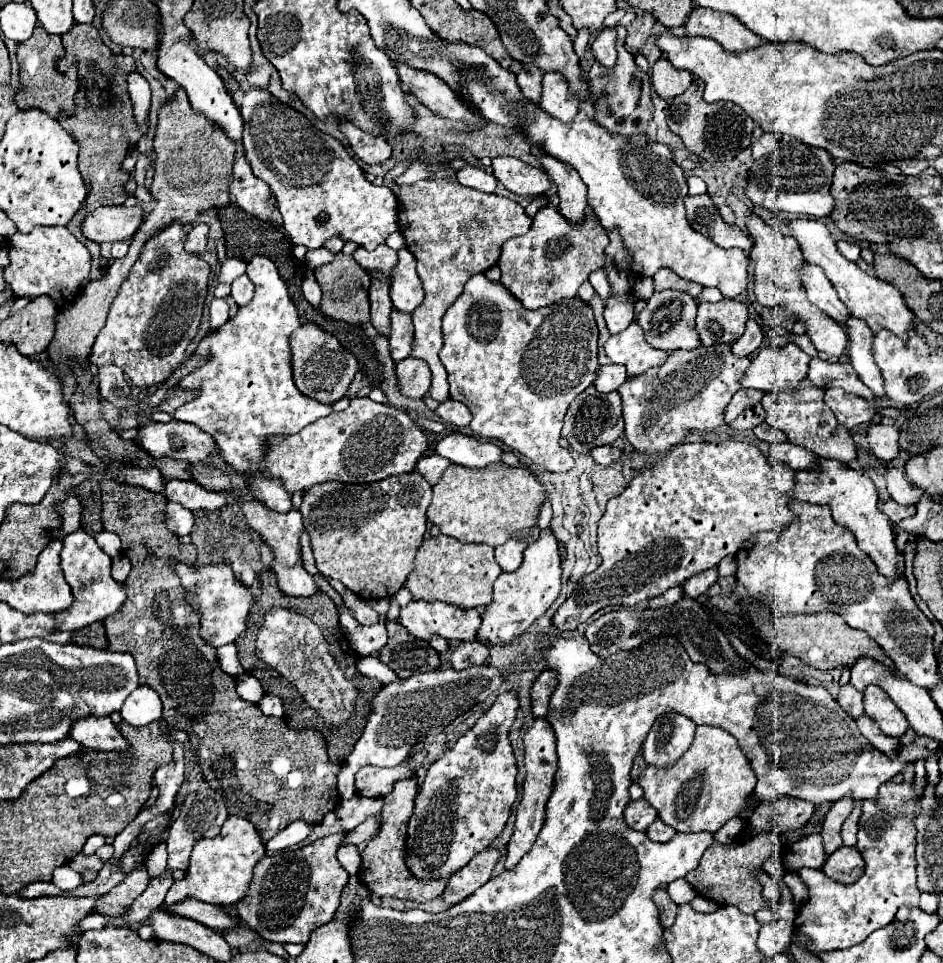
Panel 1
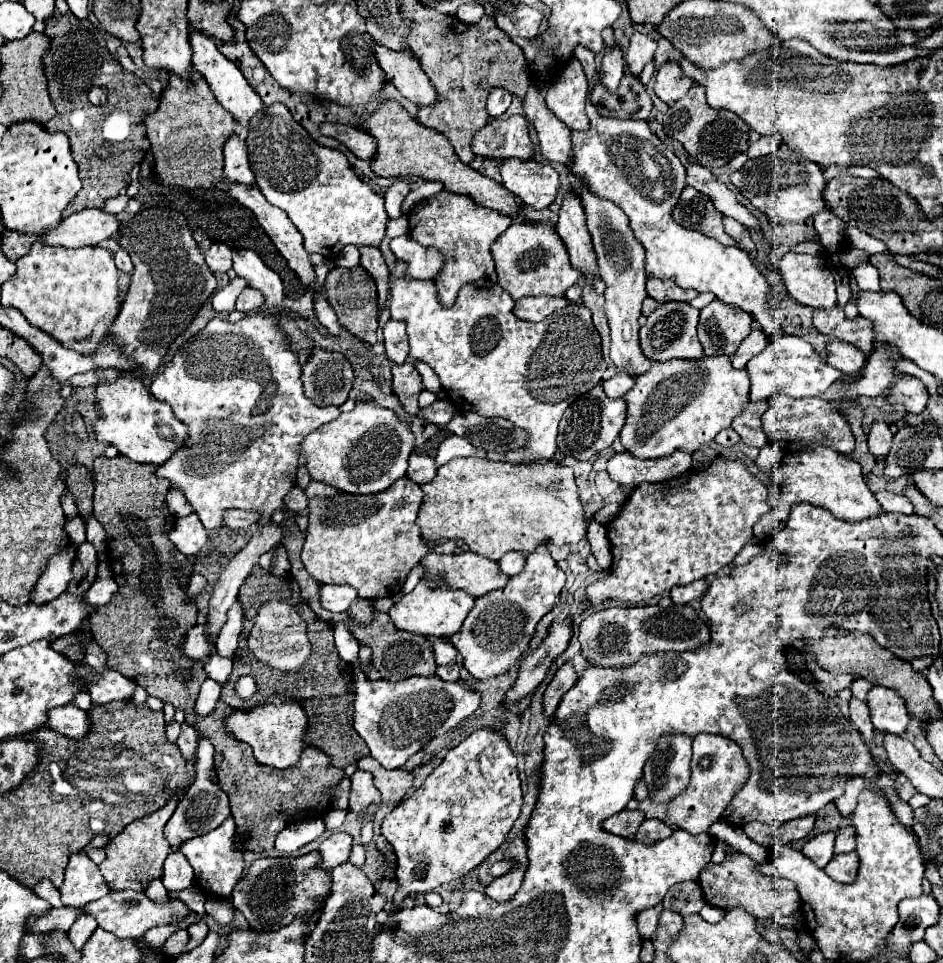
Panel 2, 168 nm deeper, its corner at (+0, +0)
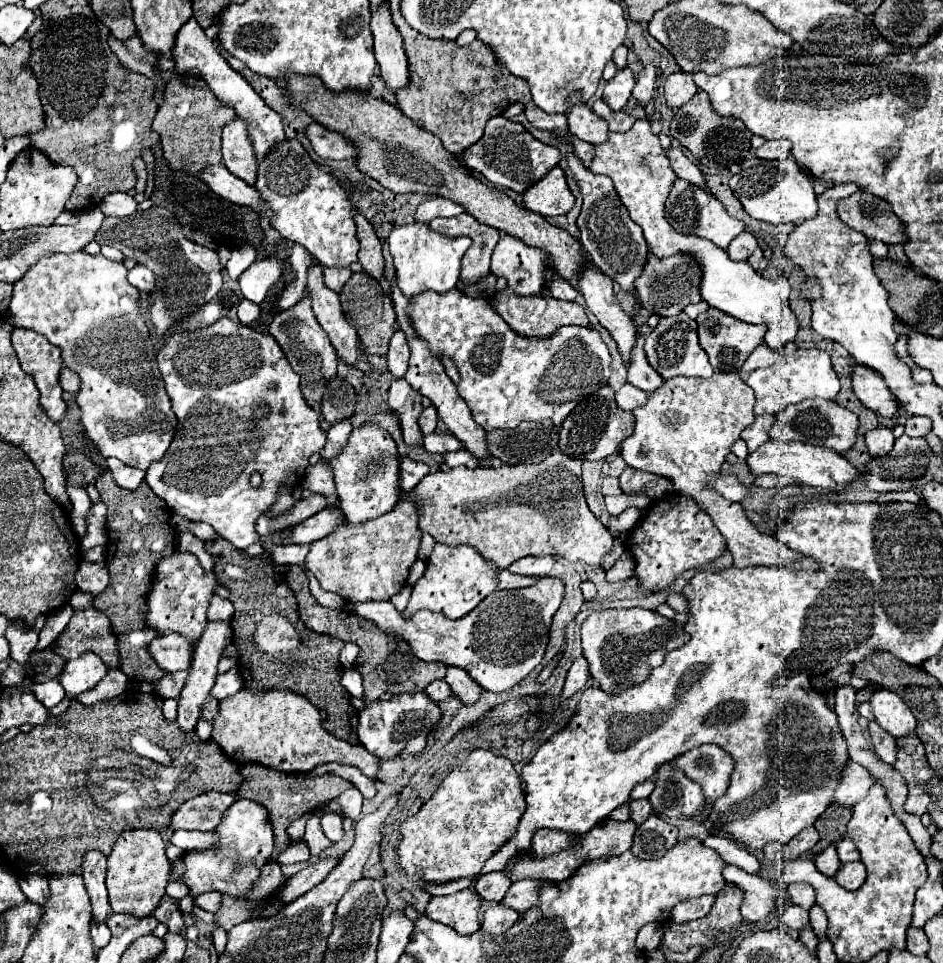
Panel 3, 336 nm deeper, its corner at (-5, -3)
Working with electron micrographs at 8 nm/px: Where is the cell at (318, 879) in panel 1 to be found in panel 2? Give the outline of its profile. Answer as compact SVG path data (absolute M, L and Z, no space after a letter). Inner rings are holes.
M316 851L302 857L266 857L254 861L232 891L232 905L258 933L280 931L296 917L310 919L314 911L318 911L318 905L322 905L330 895L332 883L332 871L320 871L316 863L320 863Z

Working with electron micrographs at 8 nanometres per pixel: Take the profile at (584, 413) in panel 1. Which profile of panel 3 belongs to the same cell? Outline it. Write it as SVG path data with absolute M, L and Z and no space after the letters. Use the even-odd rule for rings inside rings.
M601 386L591 396L581 400L577 408L565 418L561 426L559 448L563 454L579 460L605 460L619 450L619 444L633 432L633 412L625 412L615 404L615 392L611 386Z

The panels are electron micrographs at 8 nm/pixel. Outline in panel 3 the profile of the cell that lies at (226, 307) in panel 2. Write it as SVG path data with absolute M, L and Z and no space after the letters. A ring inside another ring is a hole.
M271 256L265 260L255 260L239 276L239 286L241 286L243 296L255 304L261 304L267 292L271 290L271 286L281 280L281 274L283 274L283 266L279 258Z

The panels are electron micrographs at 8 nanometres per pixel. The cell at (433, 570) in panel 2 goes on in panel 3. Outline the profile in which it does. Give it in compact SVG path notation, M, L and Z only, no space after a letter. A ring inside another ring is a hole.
M509 570L499 572L499 588L527 588L527 586L533 586L533 582L537 582L537 578L517 576L517 574L511 574Z

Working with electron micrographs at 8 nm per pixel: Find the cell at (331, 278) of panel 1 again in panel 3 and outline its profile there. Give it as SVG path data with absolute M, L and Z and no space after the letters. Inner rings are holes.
M359 272L359 274L353 274L349 278L349 282L343 286L339 298L341 298L341 306L343 306L347 322L353 324L357 334L359 334L359 340L361 340L361 344L365 348L365 354L377 354L377 356L387 354L389 340L391 340L391 336L395 332L397 318L395 318L393 302L383 292L381 284L373 276L365 274L365 272Z

